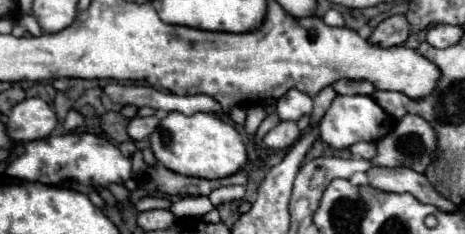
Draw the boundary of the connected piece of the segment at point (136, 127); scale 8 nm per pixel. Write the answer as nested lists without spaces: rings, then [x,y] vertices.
[[[146,116],[146,118],[132,118],[128,124],[128,136],[132,140],[146,140],[156,126],[160,124],[160,120],[156,116]]]

